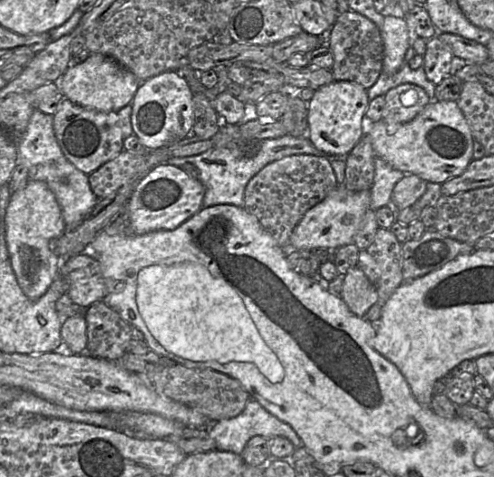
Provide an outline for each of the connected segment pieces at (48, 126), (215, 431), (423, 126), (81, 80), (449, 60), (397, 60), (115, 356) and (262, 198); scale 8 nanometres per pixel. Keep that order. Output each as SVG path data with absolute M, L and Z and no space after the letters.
M35 109L18 143L18 163L28 170L30 180L45 182L61 207L65 231L77 228L92 212L99 199L91 190L89 176L78 170L62 153L53 130L53 116Z
M249 399L238 416L213 422L208 428L208 434L214 439L217 450L239 456L242 456L247 442L254 436L266 439L282 436L290 440L296 448L305 447L289 424L269 413L254 399Z
M430 101L411 121L387 124L384 120L368 123L365 135L369 138L376 156L405 174L415 174L427 182L443 184L461 175L473 160L473 136L456 101Z
M93 53L83 63L70 65L57 84L64 98L75 104L86 109L117 113L131 104L140 87L140 82L131 71L115 59L100 53Z
M438 36L427 40L426 51L423 54L425 75L434 85L451 75L451 70L457 64L449 48Z
M390 15L385 16L380 34L383 41L381 73L393 75L400 69L405 53L410 47L406 20Z
M103 300L85 309L83 316L87 325L87 354L118 361L127 353L132 327Z
M292 155L269 163L250 179L245 189L244 209L258 219L280 247L290 249L290 235L303 215L337 186L328 157Z

